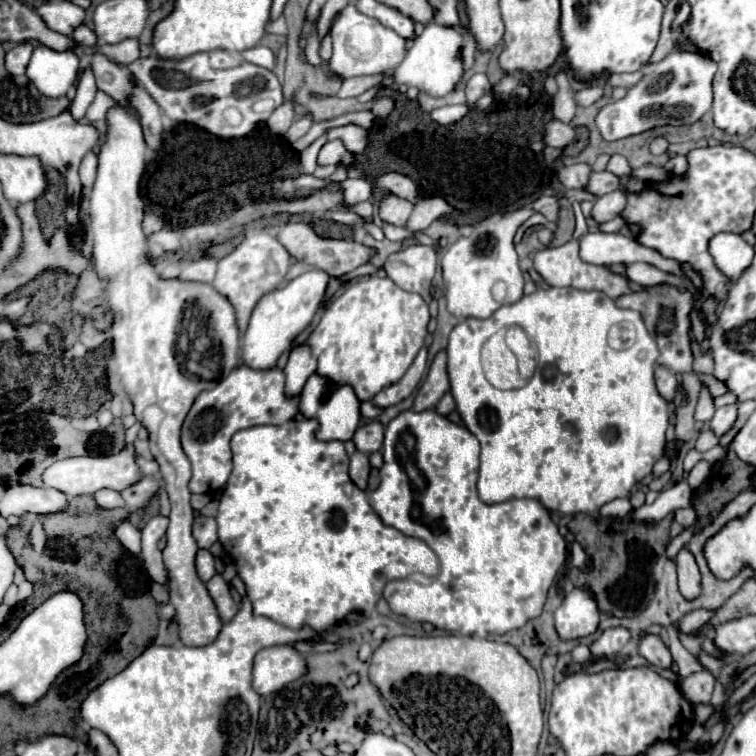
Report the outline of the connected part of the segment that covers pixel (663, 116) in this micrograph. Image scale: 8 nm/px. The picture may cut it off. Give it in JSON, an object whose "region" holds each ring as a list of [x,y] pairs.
{"region":[[[675,50],[667,54],[653,68],[647,68],[643,78],[627,88],[627,94],[621,100],[613,100],[599,108],[595,124],[603,140],[613,142],[627,136],[635,136],[657,126],[681,126],[695,124],[705,112],[711,110],[713,90],[711,82],[717,72],[717,64],[703,54],[689,50]]]}

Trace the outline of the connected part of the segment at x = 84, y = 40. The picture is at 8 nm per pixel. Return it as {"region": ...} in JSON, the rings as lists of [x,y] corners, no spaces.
{"region":[[[81,24],[81,26],[73,32],[73,40],[75,40],[77,44],[81,44],[83,48],[93,48],[93,46],[97,46],[97,34],[95,34],[91,28],[87,28],[85,24]]]}

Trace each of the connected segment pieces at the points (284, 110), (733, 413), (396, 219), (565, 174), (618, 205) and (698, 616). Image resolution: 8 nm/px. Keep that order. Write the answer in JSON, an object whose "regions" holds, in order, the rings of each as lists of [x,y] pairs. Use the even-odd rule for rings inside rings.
{"regions":[[[[287,100],[283,106],[279,106],[273,114],[271,114],[271,118],[267,120],[267,126],[269,126],[269,130],[273,132],[273,134],[277,134],[277,136],[283,136],[287,130],[289,130],[289,126],[293,124],[293,102],[291,100]]],[[[731,404],[731,406],[723,406],[723,408],[717,408],[713,418],[711,418],[711,430],[717,434],[717,436],[723,436],[735,422],[737,418],[737,406]]],[[[391,194],[381,202],[379,218],[389,224],[395,224],[395,226],[405,226],[407,218],[411,216],[411,210],[413,210],[413,204],[409,200],[403,200],[403,198]]],[[[571,164],[557,168],[557,180],[565,188],[583,188],[587,184],[591,166],[589,164]]],[[[623,190],[609,192],[609,194],[605,194],[605,196],[595,200],[591,216],[593,216],[593,220],[597,224],[603,224],[607,220],[613,220],[617,214],[621,214],[625,204],[627,204],[627,200],[625,200],[625,192]]],[[[695,610],[695,612],[689,612],[685,614],[679,624],[677,624],[677,632],[681,634],[693,634],[695,630],[699,630],[705,622],[709,622],[713,616],[713,612],[707,612],[707,610]]]]}

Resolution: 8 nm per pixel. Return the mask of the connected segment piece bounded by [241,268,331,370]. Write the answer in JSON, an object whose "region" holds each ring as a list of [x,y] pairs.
{"region":[[[315,268],[315,270],[309,270],[301,276],[297,276],[291,282],[287,282],[283,288],[265,294],[257,302],[257,308],[253,310],[247,332],[243,336],[243,348],[241,348],[243,362],[257,370],[273,368],[277,358],[287,348],[293,346],[293,340],[301,334],[301,330],[305,330],[311,324],[329,280],[331,280],[331,276],[327,272]]]}

